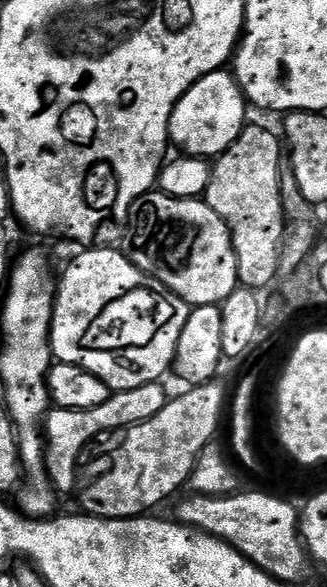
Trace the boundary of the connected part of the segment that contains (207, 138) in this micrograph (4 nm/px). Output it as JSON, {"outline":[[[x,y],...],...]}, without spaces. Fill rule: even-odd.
{"outline":[[[220,69],[203,76],[183,95],[171,112],[169,141],[183,153],[201,158],[216,158],[226,151],[244,131],[248,100],[235,75]]]}

